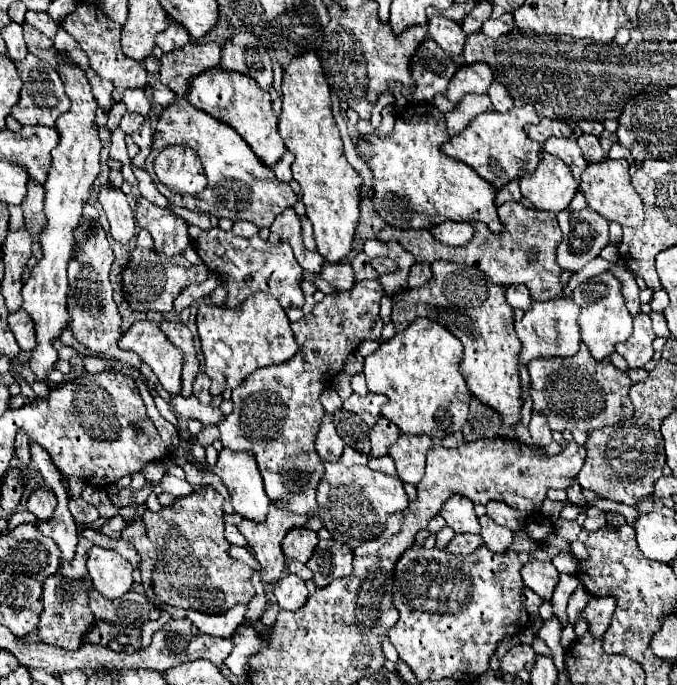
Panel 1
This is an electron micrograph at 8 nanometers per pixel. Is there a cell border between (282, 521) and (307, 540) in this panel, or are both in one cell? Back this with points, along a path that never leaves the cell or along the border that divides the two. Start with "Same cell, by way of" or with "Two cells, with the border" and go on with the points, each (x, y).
Two cells, with the border (287, 561), (282, 548), (283, 539), (285, 538), (285, 535), (291, 529), (305, 526)

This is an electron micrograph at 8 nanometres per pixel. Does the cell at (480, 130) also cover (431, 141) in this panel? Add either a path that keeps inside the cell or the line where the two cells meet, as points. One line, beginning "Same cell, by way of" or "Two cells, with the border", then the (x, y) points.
Two cells, with the border (451, 137), (447, 142), (442, 142), (441, 151), (443, 151), (445, 155), (449, 155), (449, 157), (454, 157), (455, 159), (462, 161), (463, 163)

